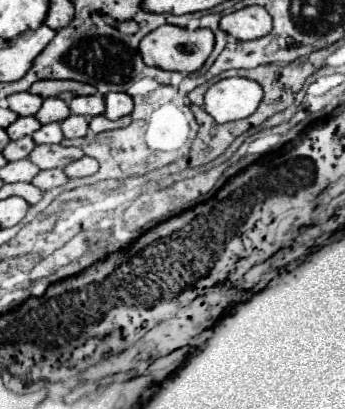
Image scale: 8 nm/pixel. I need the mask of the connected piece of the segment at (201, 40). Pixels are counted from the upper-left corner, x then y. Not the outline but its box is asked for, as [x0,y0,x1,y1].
[139,25,215,73]

